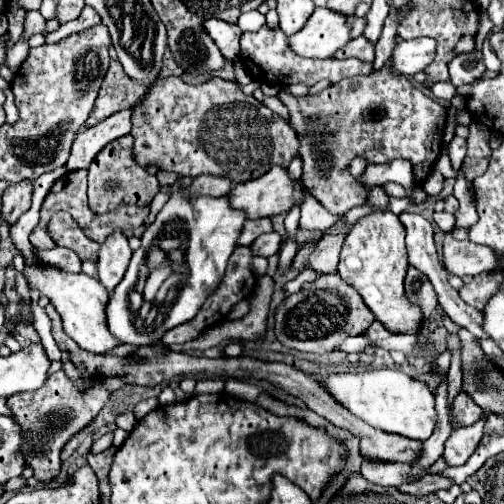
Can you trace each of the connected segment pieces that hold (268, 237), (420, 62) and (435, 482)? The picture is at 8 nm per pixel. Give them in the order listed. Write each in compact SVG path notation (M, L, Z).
M270 231L270 233L264 233L260 235L252 245L252 255L254 257L272 257L280 251L280 245L282 245L282 237L276 233L276 231Z
M422 37L422 39L412 39L412 41L400 41L394 51L392 51L392 71L396 75L412 77L418 71L424 71L430 61L434 61L434 41Z
M430 475L430 477L422 477L422 481L418 481L418 483L402 483L402 485L398 485L396 489L398 489L400 493L410 493L410 495L414 495L414 497L424 497L424 495L436 493L438 489L450 487L450 485L452 485L452 483L444 481L442 477Z

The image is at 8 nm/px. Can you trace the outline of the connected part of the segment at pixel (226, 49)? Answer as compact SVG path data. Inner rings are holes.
M206 19L206 31L214 37L214 41L220 45L222 53L224 53L230 61L234 61L234 59L238 57L238 53L240 53L240 43L238 43L238 39L240 39L240 35L242 35L242 31L240 31L238 25L226 23L226 21L222 21L222 19Z

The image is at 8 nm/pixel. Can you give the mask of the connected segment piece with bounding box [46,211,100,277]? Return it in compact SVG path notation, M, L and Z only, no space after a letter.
M62 211L54 213L54 217L46 225L46 231L50 233L50 239L56 245L68 247L74 253L78 253L82 261L82 273L86 273L88 277L96 277L96 255L98 255L100 245L88 239L68 213L62 213Z

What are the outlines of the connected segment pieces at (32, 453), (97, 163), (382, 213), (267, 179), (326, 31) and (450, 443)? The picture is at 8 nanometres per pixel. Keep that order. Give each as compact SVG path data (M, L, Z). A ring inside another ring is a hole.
M60 369L52 373L40 389L30 391L30 393L18 393L18 397L6 399L6 405L12 409L12 415L16 417L18 425L26 433L24 457L28 461L28 467L34 469L34 477L40 483L50 483L58 477L60 467L62 467L60 451L66 445L66 441L74 433L84 429L98 415L98 411L106 405L110 393L120 387L122 387L122 381L94 377L92 389L86 393L78 393L72 381L66 377L66 373Z
M124 135L122 139L106 145L102 153L94 159L94 163L88 169L88 203L94 213L108 213L122 205L138 205L148 207L156 193L160 191L160 183L156 175L150 175L146 169L142 169L138 163L134 163L132 153L134 139L132 135Z
M382 187L370 189L368 203L372 203L376 211L360 219L346 235L346 241L340 251L338 275L362 295L364 303L388 331L418 335L424 325L424 319L420 307L410 303L404 293L408 255L404 245L402 223L398 221L398 215L384 209L388 205L388 195Z
M270 169L270 173L254 181L236 185L234 191L228 193L228 201L232 209L244 211L246 219L262 219L288 213L296 199L302 203L306 193L300 183L292 183L286 169Z
M318 7L308 23L288 39L290 49L300 57L326 59L350 41L354 15L346 17L326 7Z
M482 419L470 427L452 429L444 449L444 461L448 467L458 467L468 461L468 457L474 453L474 447L478 447L478 441L482 439L482 429L484 429Z

